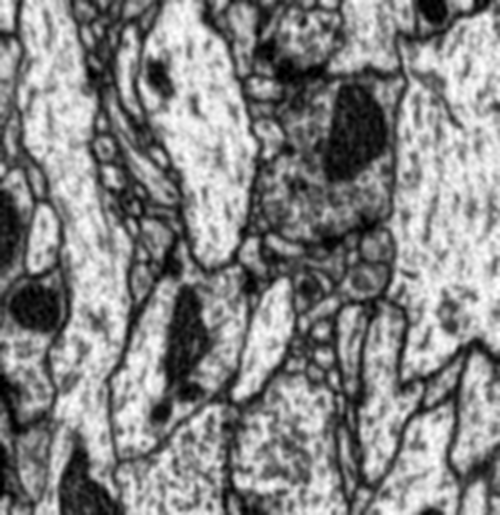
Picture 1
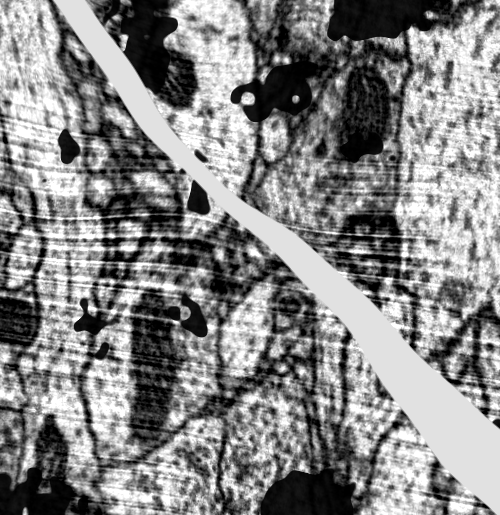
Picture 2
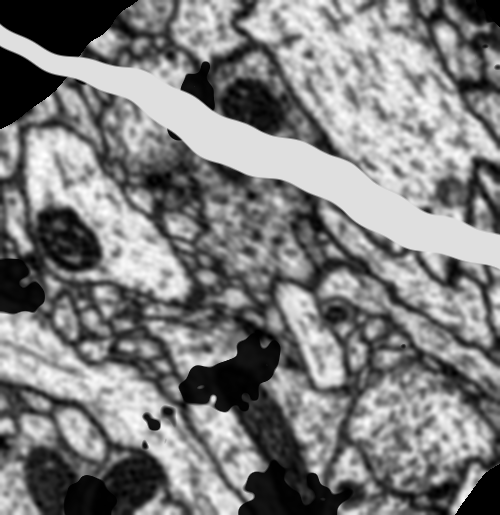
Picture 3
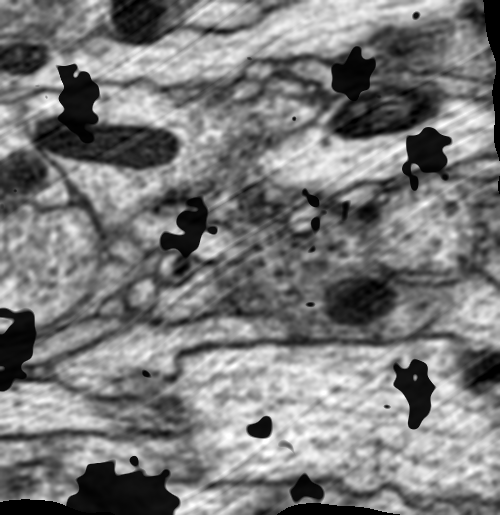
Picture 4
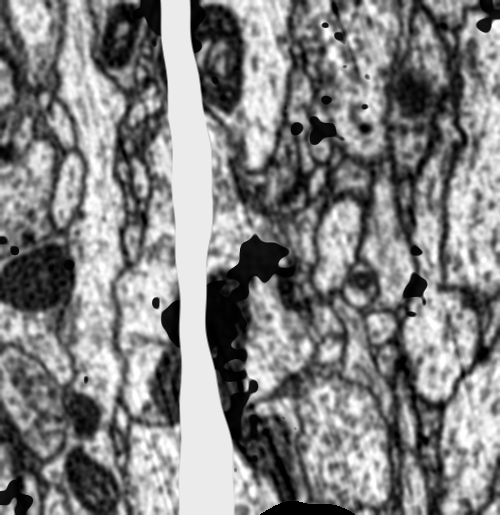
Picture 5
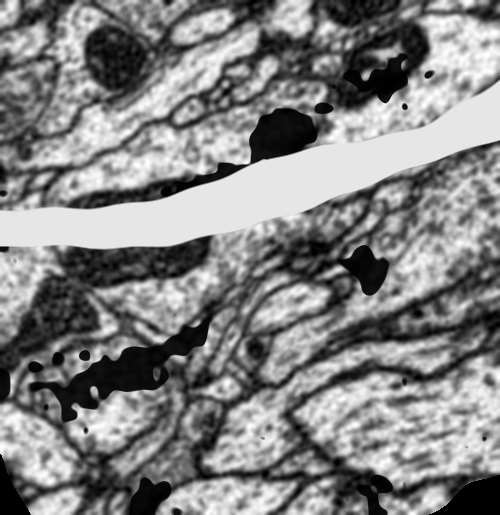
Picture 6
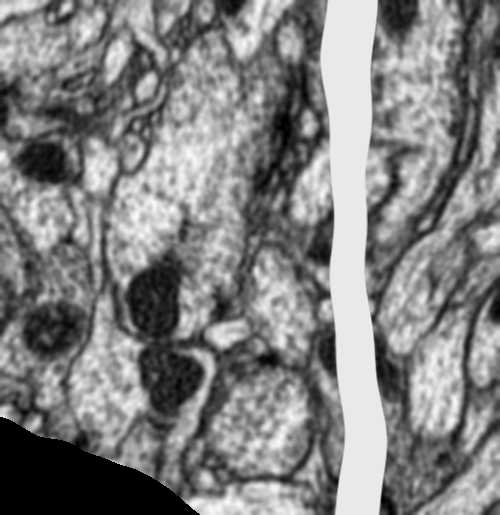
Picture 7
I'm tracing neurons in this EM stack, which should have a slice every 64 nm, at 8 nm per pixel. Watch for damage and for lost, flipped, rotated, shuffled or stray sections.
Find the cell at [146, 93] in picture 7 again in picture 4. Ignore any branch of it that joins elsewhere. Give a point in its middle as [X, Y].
[258, 72]

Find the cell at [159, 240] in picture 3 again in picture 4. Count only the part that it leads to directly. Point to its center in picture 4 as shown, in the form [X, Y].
[344, 149]

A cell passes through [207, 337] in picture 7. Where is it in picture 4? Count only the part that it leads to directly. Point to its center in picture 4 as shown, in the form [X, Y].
[127, 250]

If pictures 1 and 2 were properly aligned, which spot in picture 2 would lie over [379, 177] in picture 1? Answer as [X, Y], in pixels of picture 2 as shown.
[382, 168]

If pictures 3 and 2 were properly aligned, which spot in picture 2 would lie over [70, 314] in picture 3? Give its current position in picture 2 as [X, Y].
[108, 141]

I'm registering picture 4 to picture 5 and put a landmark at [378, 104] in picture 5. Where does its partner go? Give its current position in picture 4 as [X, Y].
[348, 269]

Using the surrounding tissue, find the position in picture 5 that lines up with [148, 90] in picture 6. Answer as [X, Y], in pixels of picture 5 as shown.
[87, 262]

